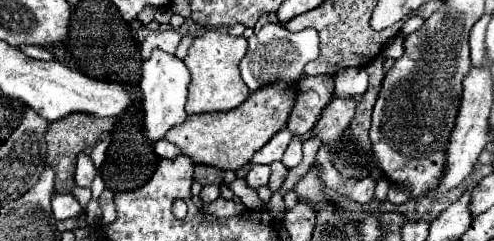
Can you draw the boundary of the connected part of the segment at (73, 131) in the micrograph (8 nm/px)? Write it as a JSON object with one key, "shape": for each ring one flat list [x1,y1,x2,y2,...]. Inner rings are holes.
{"shape":[[81,113,63,117,61,121,55,121,49,125,49,133,45,133,47,165,55,169,55,191,69,193,73,189,77,155,93,149,93,145,97,145,97,141,99,141,99,135,107,129,113,129,113,125,115,125,115,117,113,119,99,119,99,117,89,117,89,115,81,115]]}

